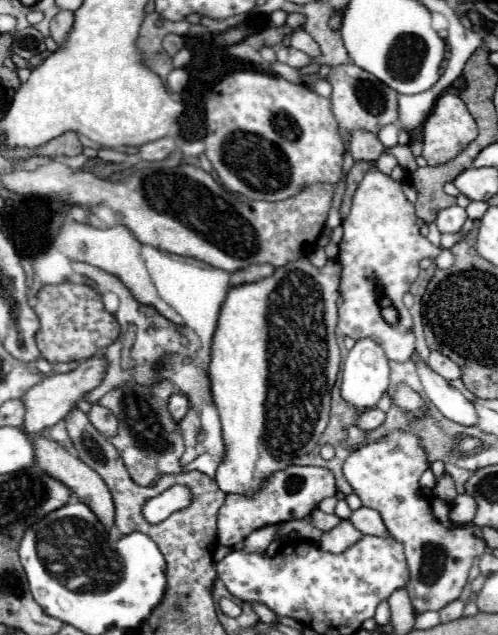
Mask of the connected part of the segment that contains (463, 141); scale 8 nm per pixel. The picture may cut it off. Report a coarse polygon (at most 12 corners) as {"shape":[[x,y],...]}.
{"shape":[[457,94],[439,96],[423,124],[423,158],[445,164],[477,138]]}

